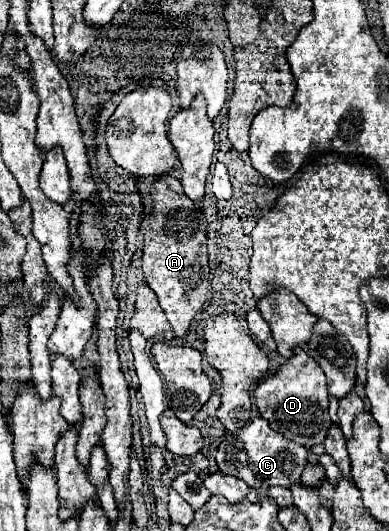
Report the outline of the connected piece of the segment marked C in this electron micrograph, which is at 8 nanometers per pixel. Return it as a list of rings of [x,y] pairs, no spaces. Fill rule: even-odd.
[[[258,416],[248,426],[222,436],[216,450],[216,464],[220,472],[244,480],[254,490],[272,486],[292,488],[294,484],[300,484],[300,476],[308,464],[308,450],[274,432],[270,424]]]

